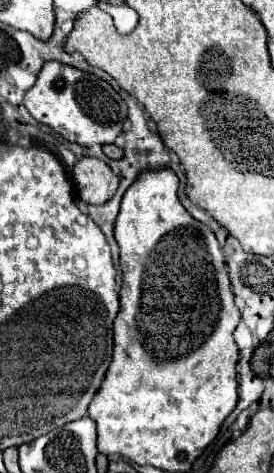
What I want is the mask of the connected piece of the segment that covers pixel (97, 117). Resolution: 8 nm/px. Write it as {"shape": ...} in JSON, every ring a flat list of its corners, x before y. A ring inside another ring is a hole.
{"shape":[[49,61,45,69,41,69,35,85,25,93,23,105,33,119,51,127,69,143,83,147,113,143,123,131,123,123,127,119,123,97,107,81,85,71,77,71,75,67,59,65,59,61]]}

